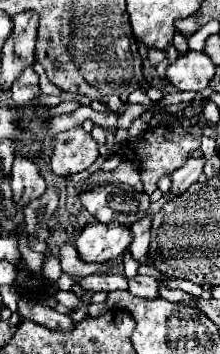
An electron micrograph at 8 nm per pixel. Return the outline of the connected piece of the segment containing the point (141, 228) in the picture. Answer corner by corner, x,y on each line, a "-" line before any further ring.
143,217
141,221
131,225
133,231
133,243
131,243
131,253
133,259
137,259
143,265
151,265
147,263
147,245
149,245
149,229
151,229
151,217

